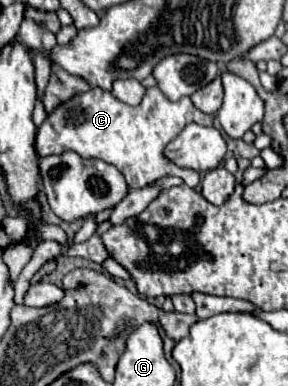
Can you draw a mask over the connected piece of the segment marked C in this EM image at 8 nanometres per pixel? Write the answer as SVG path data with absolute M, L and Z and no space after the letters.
M91 88L59 104L45 118L37 132L37 154L49 156L75 150L81 158L101 158L123 172L129 188L143 188L161 176L179 176L187 186L195 188L199 184L199 172L175 166L163 156L167 142L171 142L191 122L205 126L213 124L213 118L197 110L191 98L169 102L159 88L147 88L145 100L141 100L139 106L129 106L103 88Z

